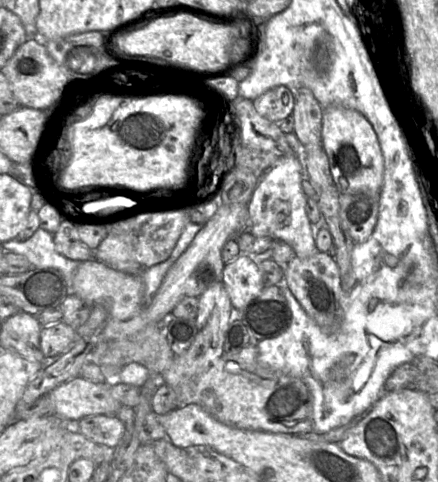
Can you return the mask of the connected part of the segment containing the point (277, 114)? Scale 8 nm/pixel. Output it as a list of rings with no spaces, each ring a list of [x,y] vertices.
[[[280,85],[257,97],[253,103],[262,117],[278,123],[292,115],[295,98],[288,87]]]

